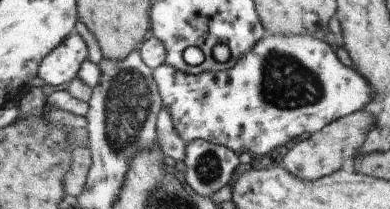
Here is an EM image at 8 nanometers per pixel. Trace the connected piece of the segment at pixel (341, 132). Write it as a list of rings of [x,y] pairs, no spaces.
[[[360,111],[353,113],[353,115],[347,115],[325,125],[320,131],[313,133],[309,139],[303,139],[293,147],[285,148],[278,157],[279,161],[276,162],[281,162],[286,171],[299,180],[314,181],[320,179],[338,171],[344,161],[356,156],[357,149],[365,141],[371,125],[374,125],[373,117],[367,113]]]

